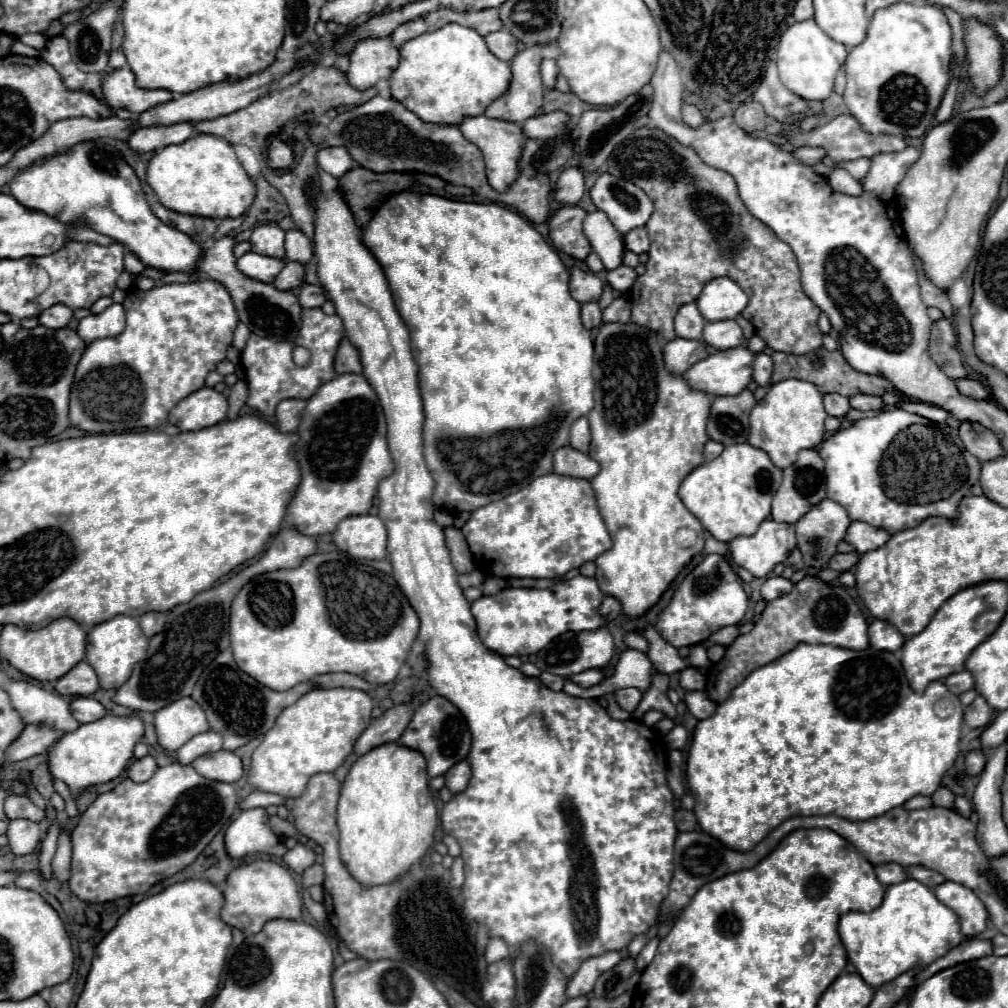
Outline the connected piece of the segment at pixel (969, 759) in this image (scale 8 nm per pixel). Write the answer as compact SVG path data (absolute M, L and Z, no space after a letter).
M972 750L970 754L966 754L964 758L964 774L966 776L978 776L982 770L984 770L984 764L986 764L986 754L982 754L980 750Z

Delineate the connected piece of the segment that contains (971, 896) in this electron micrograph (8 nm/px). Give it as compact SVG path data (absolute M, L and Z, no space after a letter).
M948 880L948 882L940 884L934 894L944 906L948 906L950 910L956 912L956 916L960 920L960 930L964 936L972 938L986 928L988 912L984 908L984 904L980 902L980 898L970 888L964 888L962 884Z

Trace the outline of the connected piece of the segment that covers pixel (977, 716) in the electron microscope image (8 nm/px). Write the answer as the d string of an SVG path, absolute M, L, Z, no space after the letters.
M976 696L976 700L964 708L964 724L970 728L988 726L990 718L992 718L992 708L986 704L982 696Z

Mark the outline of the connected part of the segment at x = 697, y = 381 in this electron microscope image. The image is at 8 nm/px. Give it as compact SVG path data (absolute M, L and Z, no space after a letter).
M748 348L714 352L686 370L684 378L694 390L702 390L712 398L734 396L752 380L752 360L754 354Z

